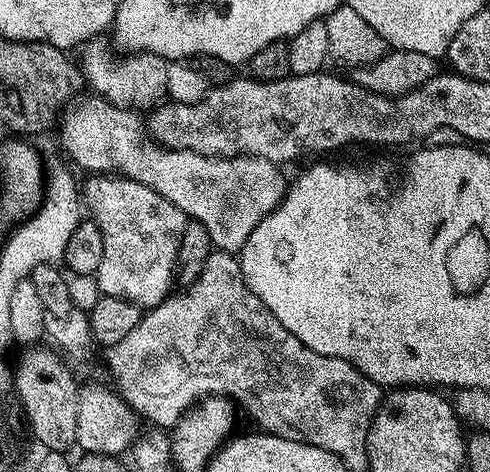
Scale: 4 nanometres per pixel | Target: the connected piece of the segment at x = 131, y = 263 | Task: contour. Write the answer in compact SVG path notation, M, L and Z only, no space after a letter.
M96 173L85 179L88 180L82 183L82 203L91 222L96 223L102 233L102 261L95 273L100 294L128 299L141 309L158 306L168 298L168 286L173 286L174 283L176 254L186 216L173 203L166 201L166 197L133 179L113 177L108 173Z

